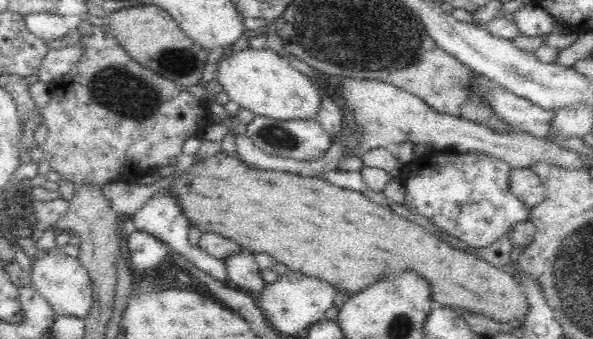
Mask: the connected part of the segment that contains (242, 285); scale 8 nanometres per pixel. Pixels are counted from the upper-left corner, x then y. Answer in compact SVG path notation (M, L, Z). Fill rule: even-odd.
M242 251L223 261L226 264L228 281L237 285L237 289L259 294L266 287L267 283L262 278L262 270L258 268L253 252Z

